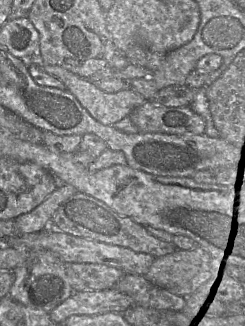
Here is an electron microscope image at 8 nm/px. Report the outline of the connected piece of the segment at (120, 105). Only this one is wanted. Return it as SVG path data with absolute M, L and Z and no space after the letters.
M38 55L26 59L27 63L38 65L48 74L57 77L66 89L73 94L81 106L103 125L113 125L144 103L145 99L137 92L124 88L118 92L107 93L93 82L57 65L46 64Z

